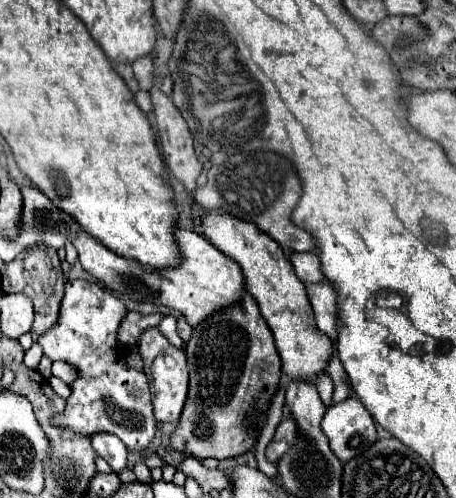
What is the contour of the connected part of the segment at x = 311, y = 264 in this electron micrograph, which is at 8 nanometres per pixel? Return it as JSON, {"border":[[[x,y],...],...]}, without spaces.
{"border":[[[295,253],[291,257],[291,263],[295,267],[297,277],[307,285],[307,283],[327,283],[325,273],[321,271],[319,257],[315,253]]]}

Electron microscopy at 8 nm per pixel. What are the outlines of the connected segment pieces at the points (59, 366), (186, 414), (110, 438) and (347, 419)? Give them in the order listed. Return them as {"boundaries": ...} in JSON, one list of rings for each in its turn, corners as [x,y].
{"boundaries":[[[[57,361],[57,363],[53,363],[53,375],[63,379],[65,383],[73,383],[77,377],[77,367],[63,363],[63,361]]],[[[243,293],[235,305],[205,317],[205,321],[193,327],[185,355],[189,365],[189,395],[181,419],[169,437],[171,449],[199,461],[209,457],[221,461],[247,453],[255,445],[257,433],[245,427],[245,415],[253,405],[267,409],[281,377],[281,359],[273,333],[259,313],[255,299]]],[[[93,433],[91,443],[93,443],[93,449],[97,451],[97,455],[101,455],[115,473],[125,469],[127,449],[125,449],[123,441],[119,441],[119,437],[115,437],[113,433]]],[[[355,397],[331,405],[321,421],[321,429],[327,435],[333,453],[343,463],[363,453],[363,449],[373,445],[377,439],[371,413]]]]}

